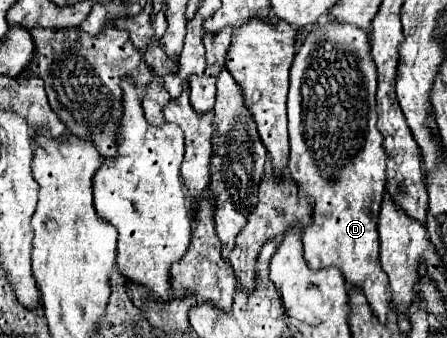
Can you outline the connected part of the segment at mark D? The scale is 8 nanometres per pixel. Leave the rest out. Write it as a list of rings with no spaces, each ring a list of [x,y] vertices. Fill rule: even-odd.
[[[320,18],[290,68],[288,170],[300,186],[300,196],[314,198],[312,224],[302,232],[308,266],[340,268],[350,286],[362,288],[380,322],[386,322],[390,290],[380,268],[376,230],[386,186],[386,152],[376,128],[376,84],[366,30]]]

